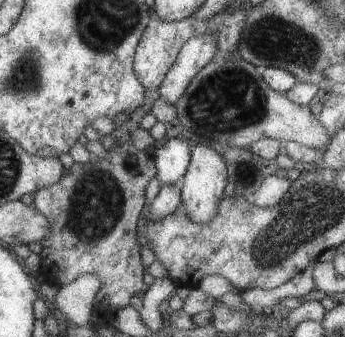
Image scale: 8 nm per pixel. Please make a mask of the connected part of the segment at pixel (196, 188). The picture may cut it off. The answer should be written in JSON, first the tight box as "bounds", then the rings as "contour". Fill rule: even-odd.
{"bounds":[181,144,227,224],"contour":[[[205,144],[196,145],[190,151],[190,163],[187,172],[181,178],[182,206],[188,217],[197,224],[208,224],[218,213],[218,202],[221,200],[227,180],[225,161],[213,147]]]}

